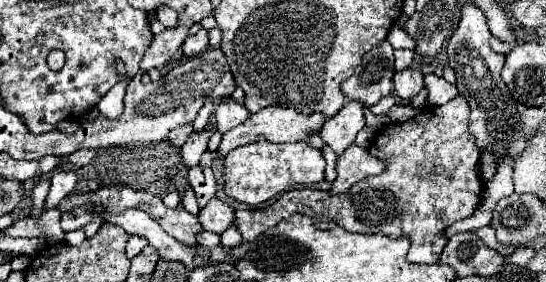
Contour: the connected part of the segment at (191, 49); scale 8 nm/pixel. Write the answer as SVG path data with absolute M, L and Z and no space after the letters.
M201 28L195 36L187 36L187 40L183 42L181 48L183 48L183 54L185 54L187 58L191 58L191 56L195 56L195 54L199 54L199 52L203 52L203 50L207 50L207 48L209 48L207 30Z

